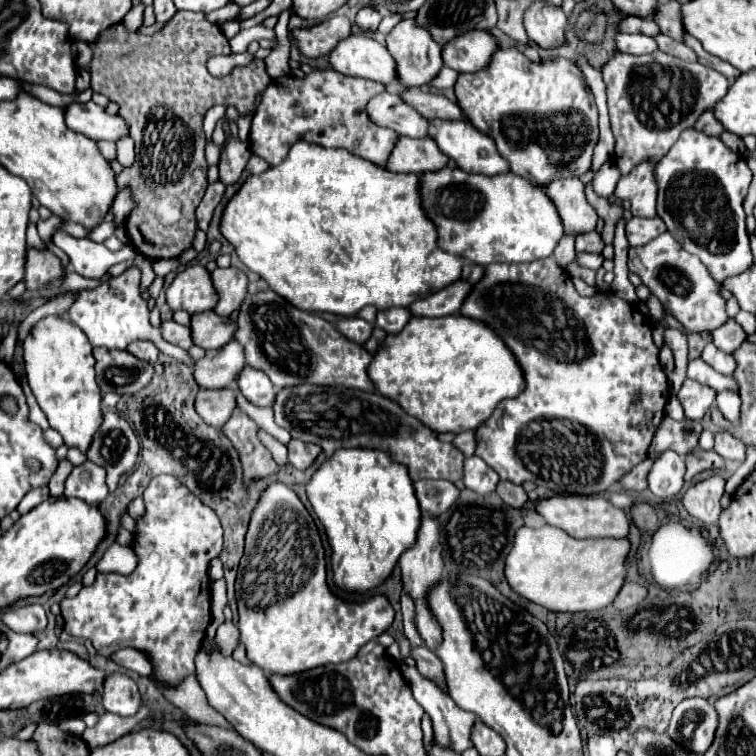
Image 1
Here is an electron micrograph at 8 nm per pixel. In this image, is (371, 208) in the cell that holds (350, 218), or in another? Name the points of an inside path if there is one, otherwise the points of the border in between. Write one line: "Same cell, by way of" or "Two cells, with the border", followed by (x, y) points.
Same cell, by way of (365, 220)

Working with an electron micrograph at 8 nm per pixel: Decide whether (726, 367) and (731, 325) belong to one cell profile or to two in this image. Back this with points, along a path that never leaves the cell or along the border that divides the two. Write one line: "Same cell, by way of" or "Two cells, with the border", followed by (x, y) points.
Two cells, with the border (710, 340), (720, 350), (723, 350), (724, 352), (727, 352), (728, 354), (732, 355)

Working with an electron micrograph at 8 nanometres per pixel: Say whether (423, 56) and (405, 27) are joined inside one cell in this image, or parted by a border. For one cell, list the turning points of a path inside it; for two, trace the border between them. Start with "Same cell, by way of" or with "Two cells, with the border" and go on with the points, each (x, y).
Same cell, by way of (416, 41)

